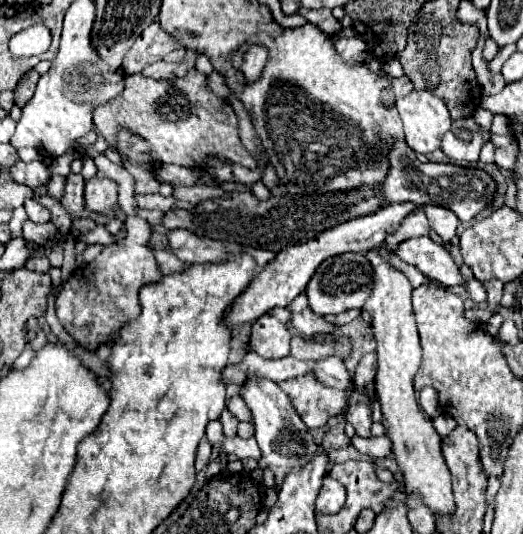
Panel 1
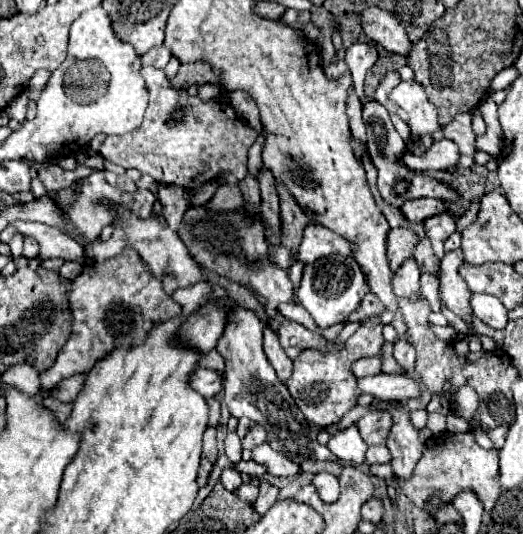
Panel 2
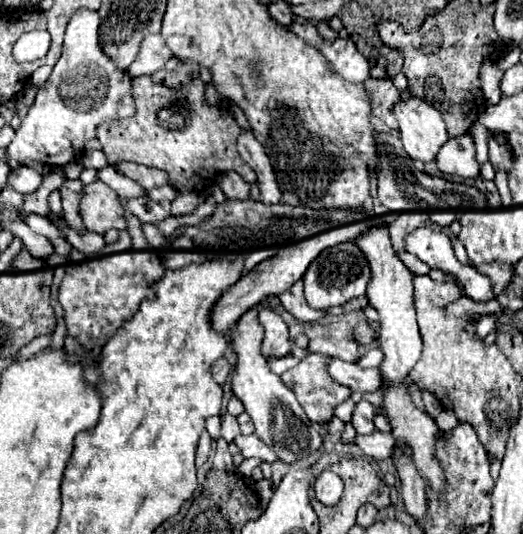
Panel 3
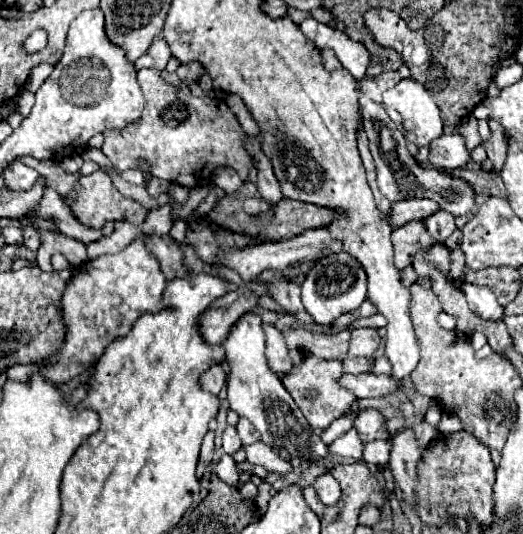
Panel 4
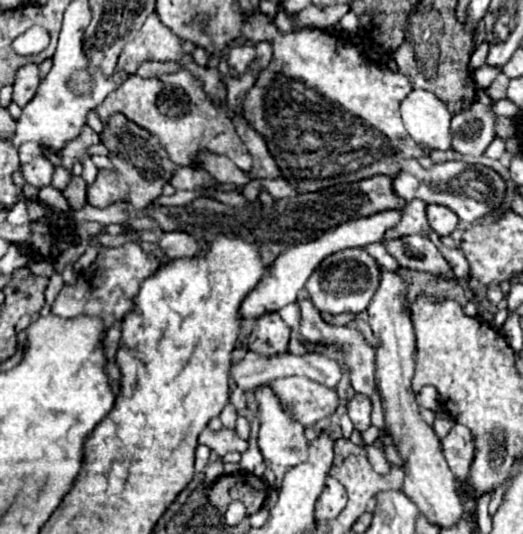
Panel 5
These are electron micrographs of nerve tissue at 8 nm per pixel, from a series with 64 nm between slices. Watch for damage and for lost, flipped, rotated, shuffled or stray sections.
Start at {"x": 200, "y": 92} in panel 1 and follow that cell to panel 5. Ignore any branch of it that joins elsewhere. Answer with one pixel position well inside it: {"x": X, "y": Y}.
{"x": 175, "y": 109}

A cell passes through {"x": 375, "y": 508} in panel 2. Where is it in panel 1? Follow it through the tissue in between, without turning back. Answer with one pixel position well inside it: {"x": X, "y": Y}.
{"x": 366, "y": 520}

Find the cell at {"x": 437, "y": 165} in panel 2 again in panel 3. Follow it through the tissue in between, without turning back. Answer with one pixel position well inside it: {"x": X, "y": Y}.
{"x": 457, "y": 156}

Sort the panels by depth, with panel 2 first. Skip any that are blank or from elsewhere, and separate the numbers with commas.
2, 4, 3, 1, 5

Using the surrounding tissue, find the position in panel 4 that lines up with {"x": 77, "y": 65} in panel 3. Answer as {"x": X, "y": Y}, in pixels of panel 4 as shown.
{"x": 77, "y": 60}

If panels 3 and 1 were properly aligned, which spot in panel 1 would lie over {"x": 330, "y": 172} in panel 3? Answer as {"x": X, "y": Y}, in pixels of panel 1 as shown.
{"x": 329, "y": 163}

